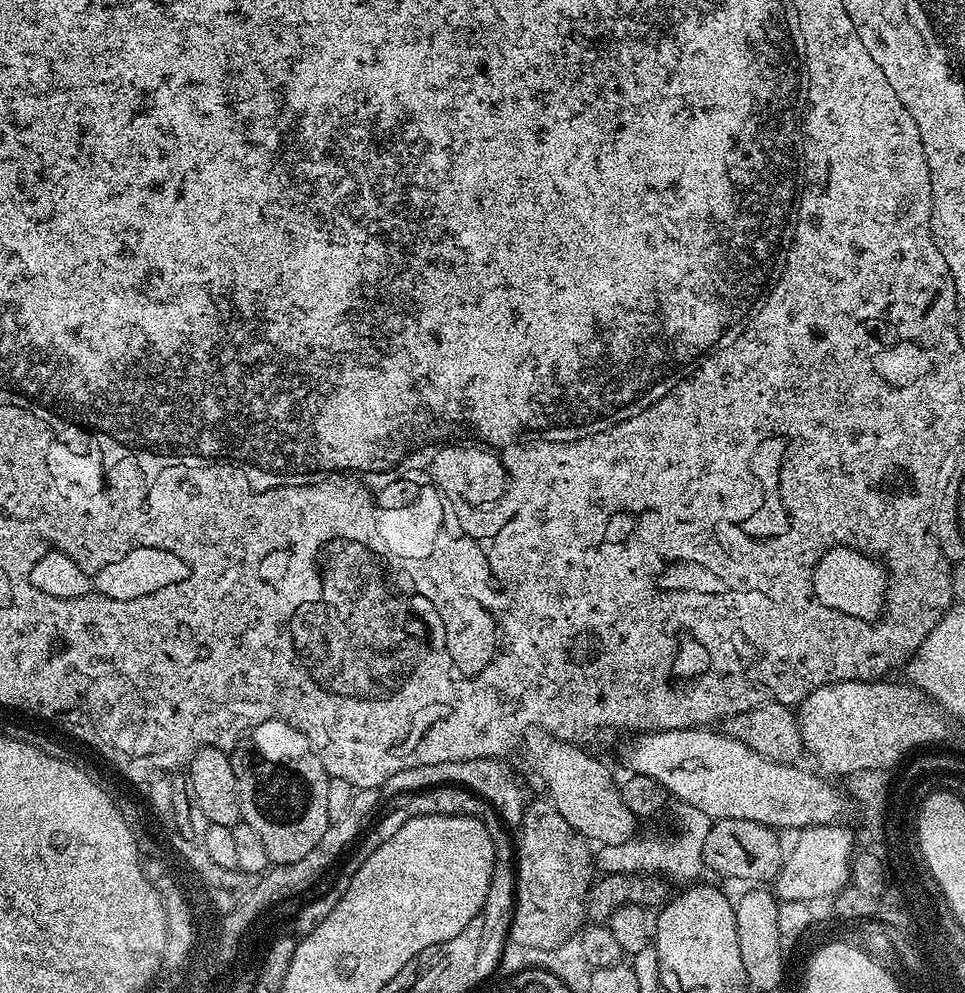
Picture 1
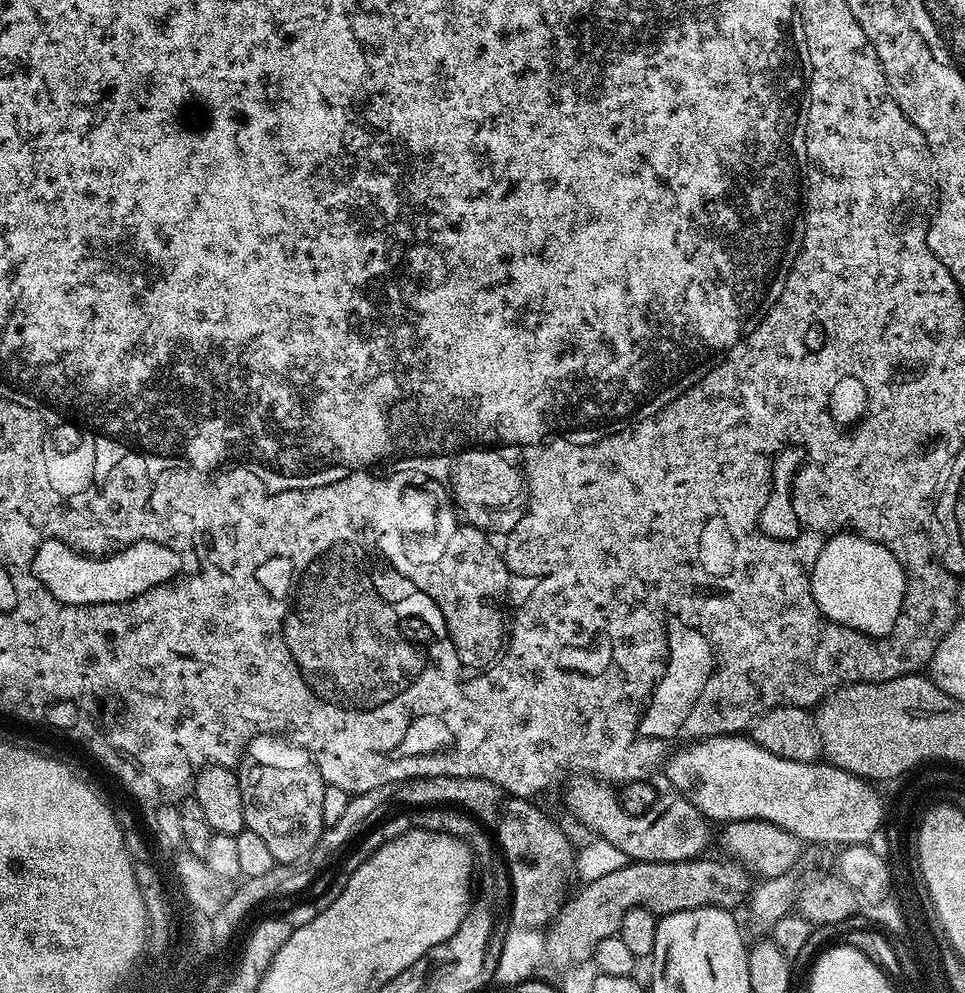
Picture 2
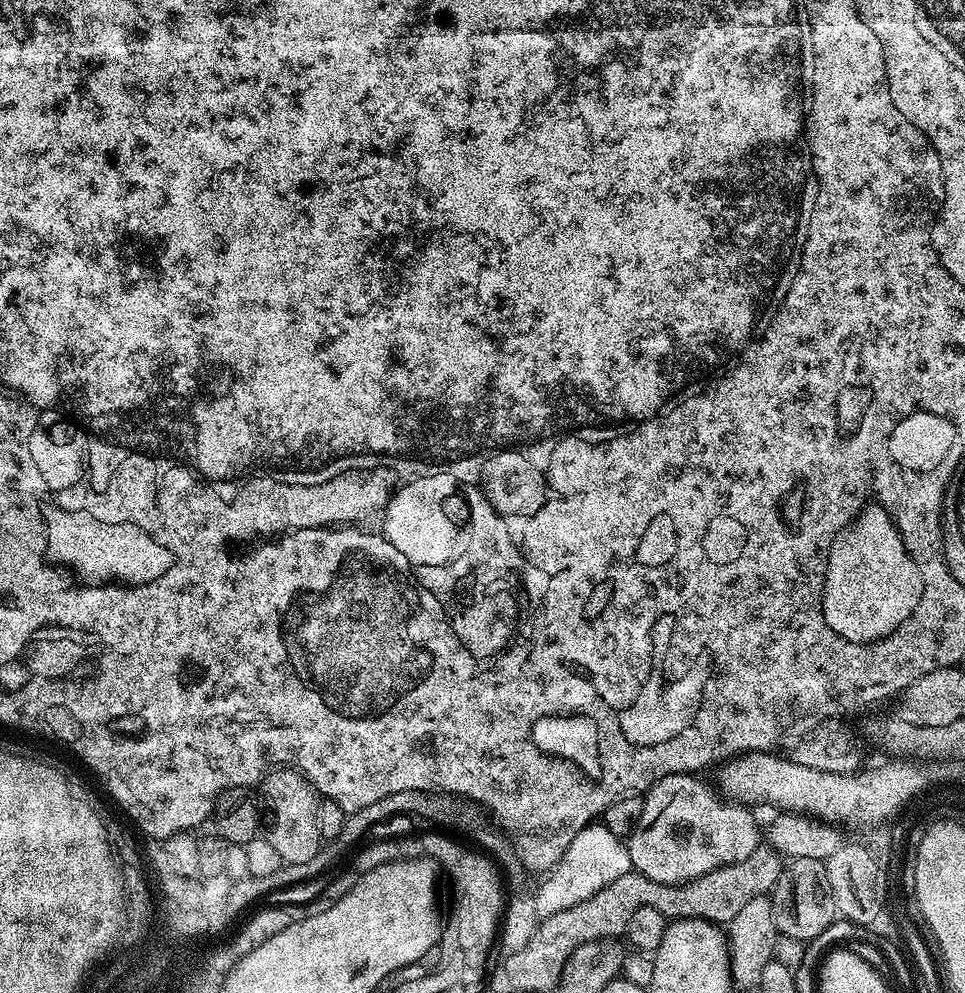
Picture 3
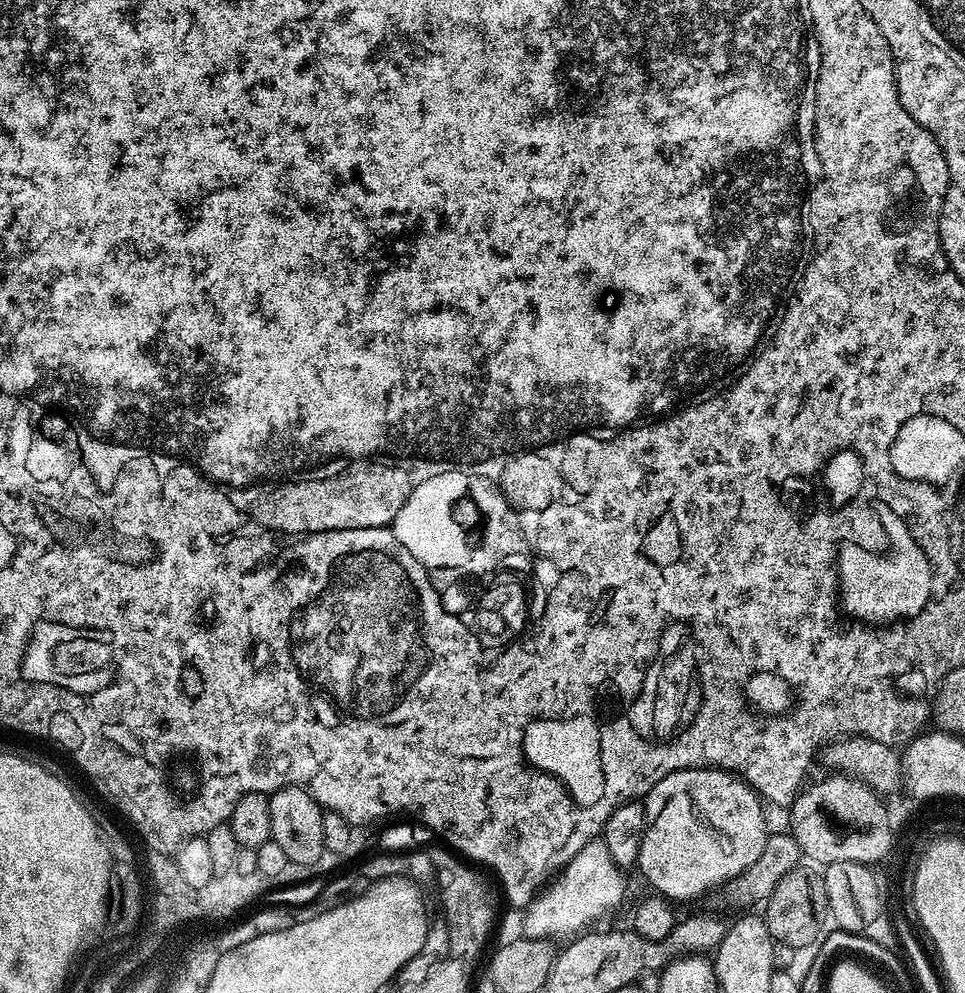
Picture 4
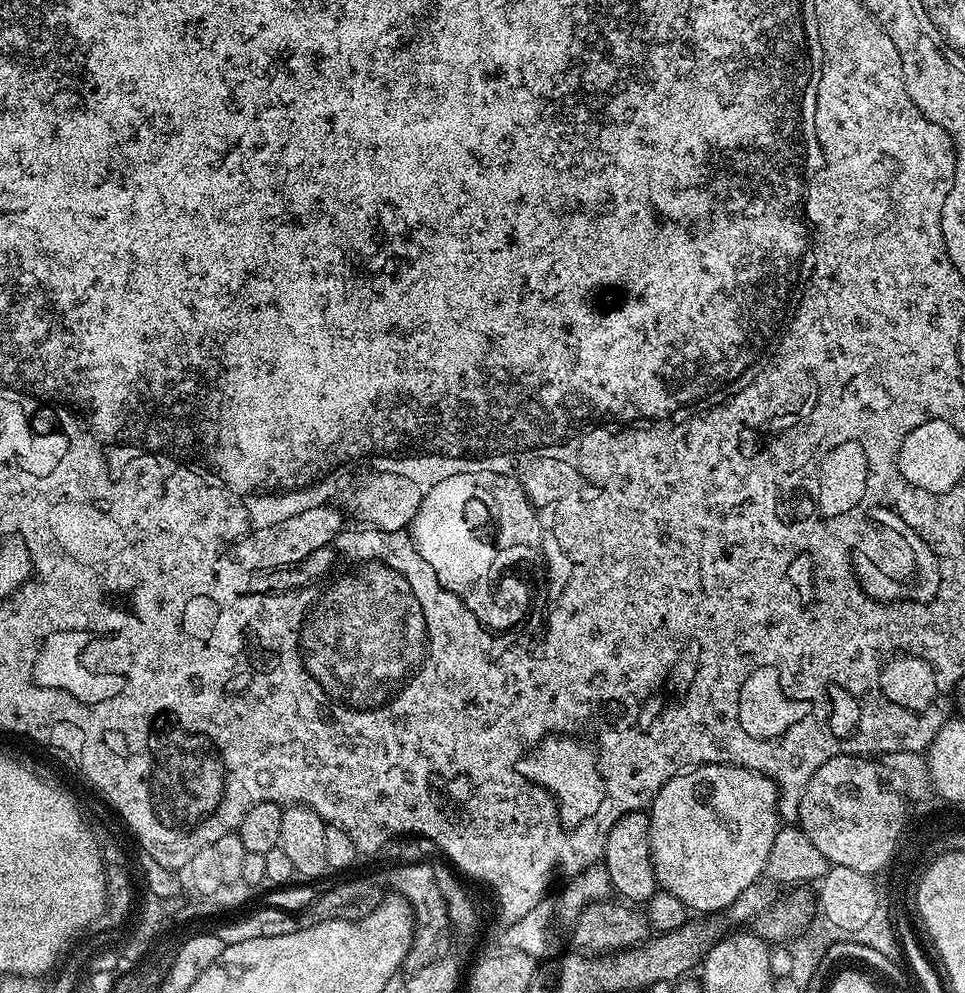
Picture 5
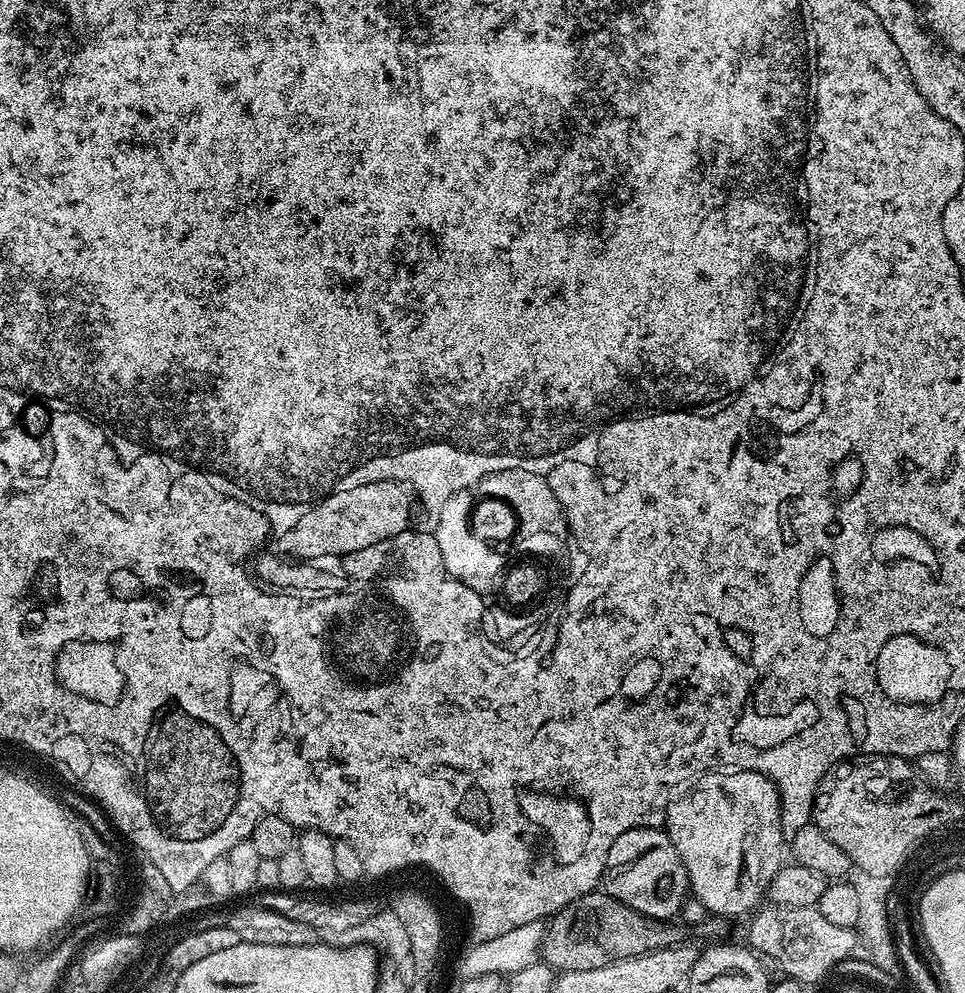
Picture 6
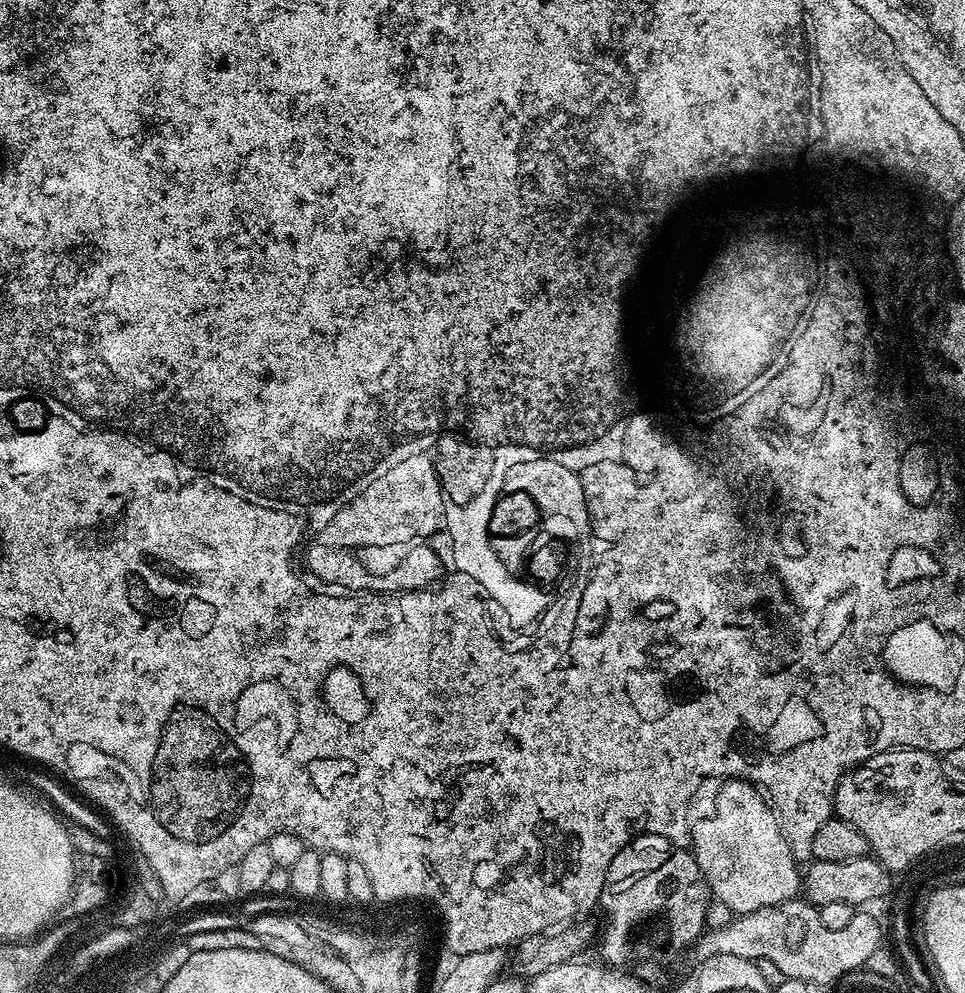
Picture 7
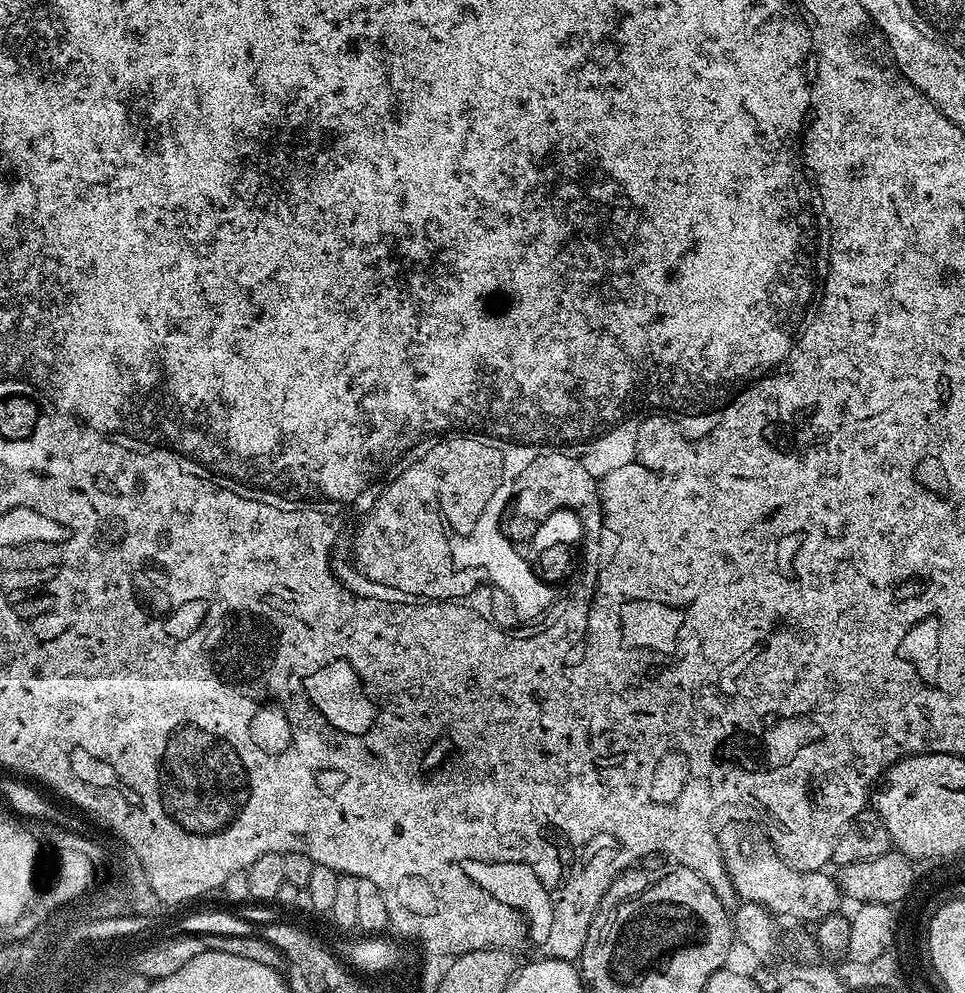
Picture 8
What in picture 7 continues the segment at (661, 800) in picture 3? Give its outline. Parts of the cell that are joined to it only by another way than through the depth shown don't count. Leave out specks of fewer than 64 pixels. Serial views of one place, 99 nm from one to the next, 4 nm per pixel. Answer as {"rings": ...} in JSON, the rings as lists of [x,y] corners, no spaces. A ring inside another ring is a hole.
{"rings":[[[729,779],[720,788],[720,797],[716,800],[716,816],[712,816],[709,820],[704,820],[700,825],[695,825],[694,831],[690,836],[690,851],[695,856],[698,866],[704,875],[704,881],[708,884],[709,893],[715,899],[718,899],[729,907],[733,914],[743,914],[745,912],[753,912],[754,910],[762,910],[766,906],[774,906],[775,904],[784,904],[787,900],[795,900],[802,892],[802,872],[798,867],[798,861],[792,854],[792,847],[788,845],[788,840],[784,837],[784,832],[780,828],[780,817],[776,815],[771,803],[762,795],[761,789],[754,784],[749,784],[746,780]]]}

